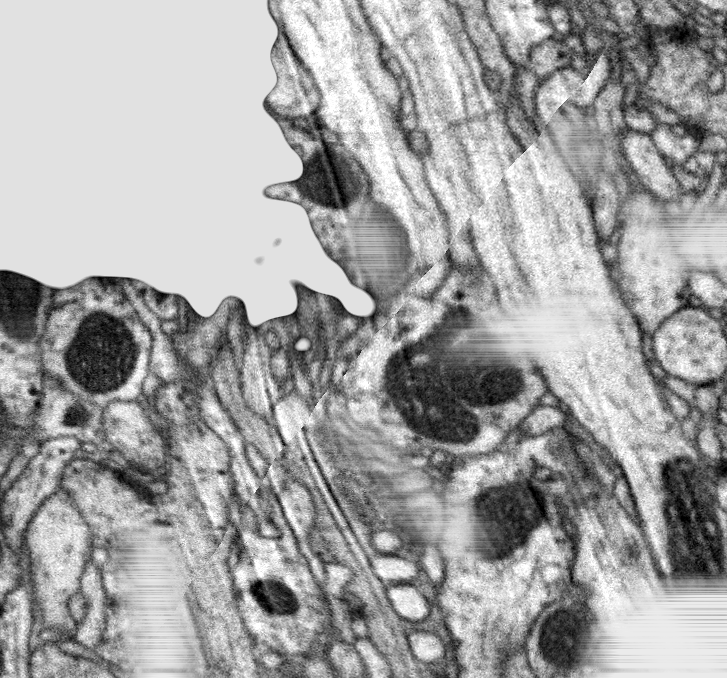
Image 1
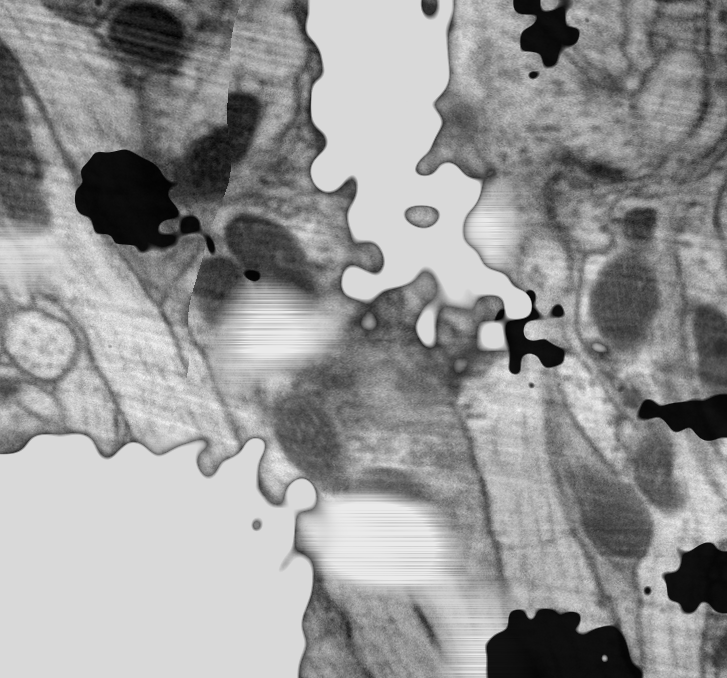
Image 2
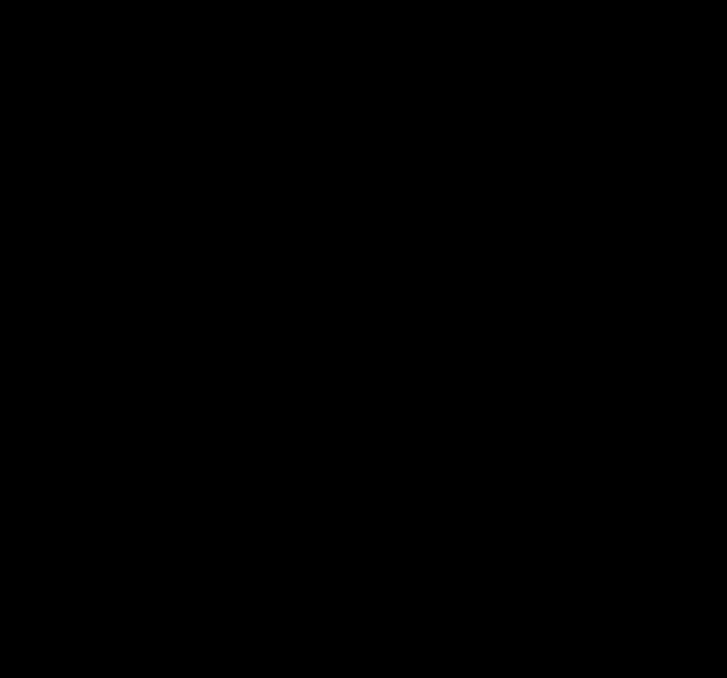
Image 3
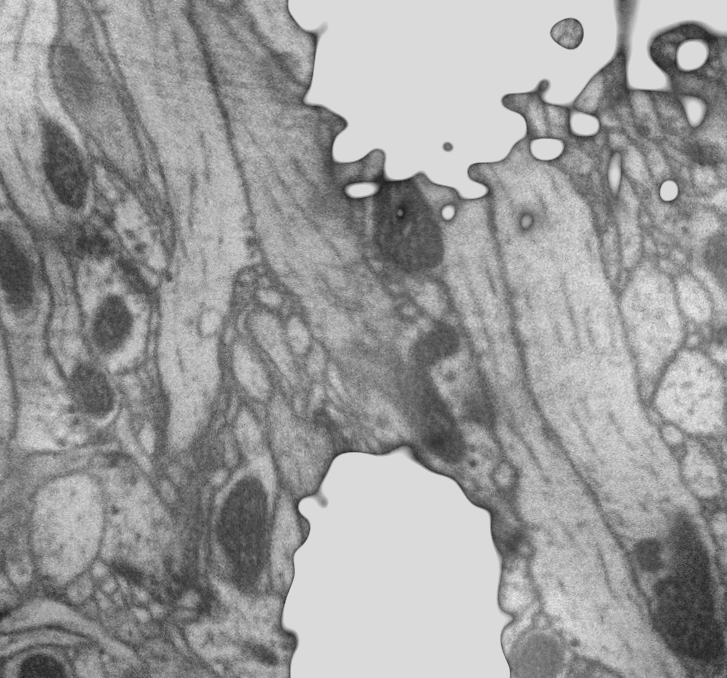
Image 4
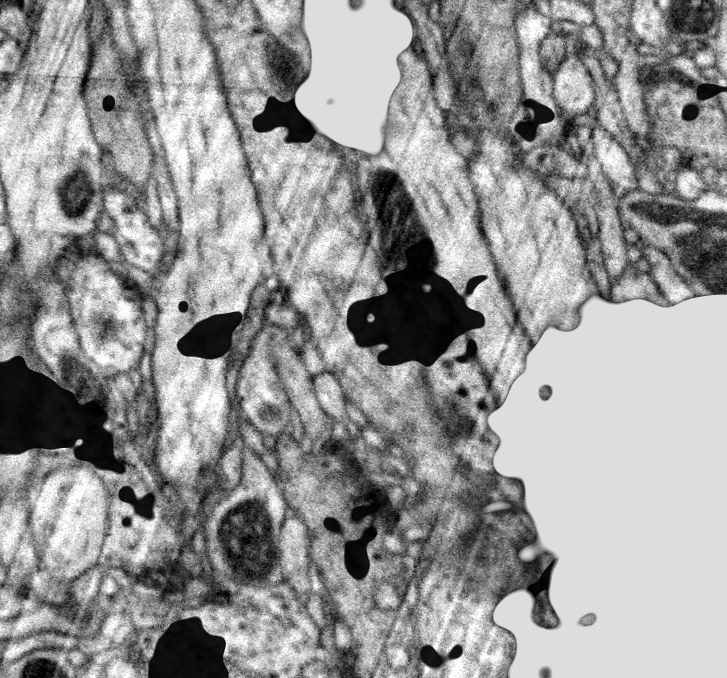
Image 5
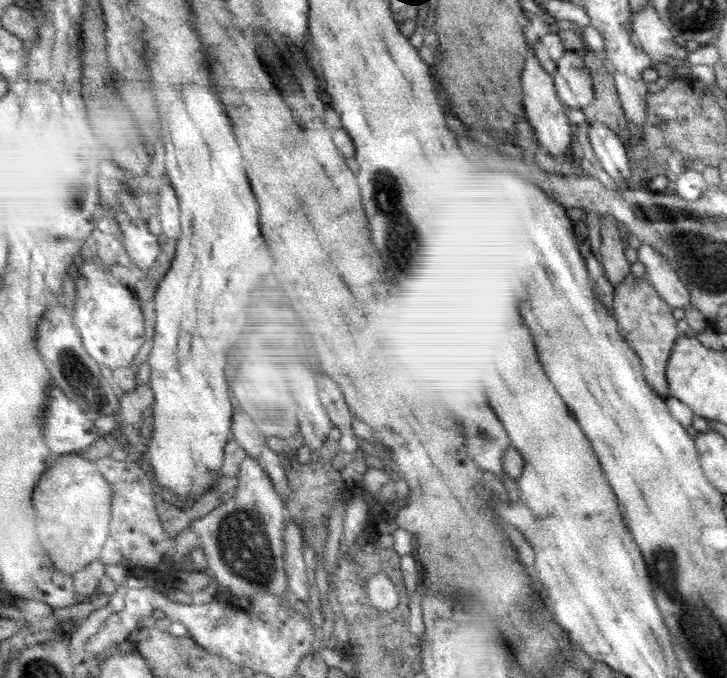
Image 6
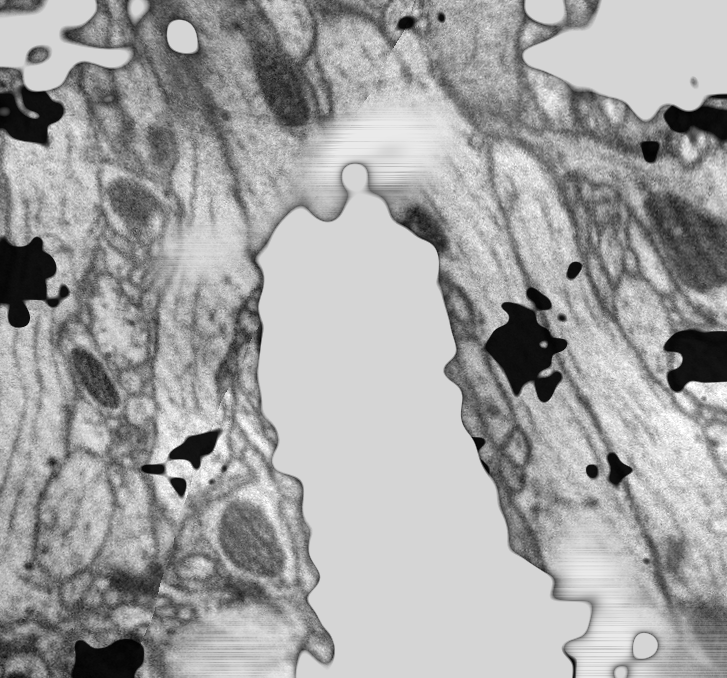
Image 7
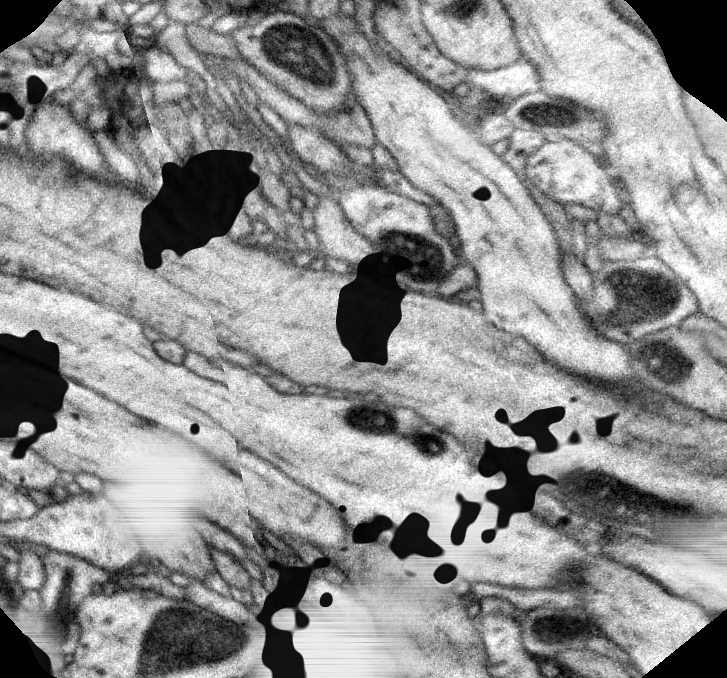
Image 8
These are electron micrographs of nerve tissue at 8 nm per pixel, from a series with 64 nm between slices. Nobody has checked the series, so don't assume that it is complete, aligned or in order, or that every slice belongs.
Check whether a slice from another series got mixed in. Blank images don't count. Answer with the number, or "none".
none

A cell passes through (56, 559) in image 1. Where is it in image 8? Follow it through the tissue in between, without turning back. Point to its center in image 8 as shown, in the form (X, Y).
(467, 27)

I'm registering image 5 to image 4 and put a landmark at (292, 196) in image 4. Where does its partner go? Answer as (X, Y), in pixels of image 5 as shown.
(304, 204)

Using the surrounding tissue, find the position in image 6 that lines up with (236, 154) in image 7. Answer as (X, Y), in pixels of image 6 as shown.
(233, 130)

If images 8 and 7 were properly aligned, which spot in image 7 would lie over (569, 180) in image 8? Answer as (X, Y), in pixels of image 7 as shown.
(123, 323)

